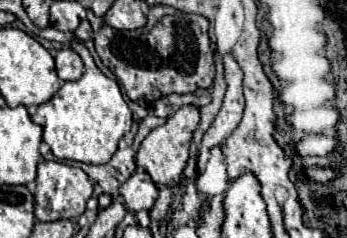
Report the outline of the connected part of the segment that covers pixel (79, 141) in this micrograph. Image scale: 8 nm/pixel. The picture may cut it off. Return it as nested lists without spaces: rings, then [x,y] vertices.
[[[75,40],[71,44],[85,62],[85,74],[75,82],[65,82],[59,92],[37,108],[31,116],[35,124],[43,126],[43,140],[51,152],[61,160],[75,160],[87,164],[105,164],[117,150],[119,140],[131,130],[133,112],[121,96],[121,88],[115,80],[107,78],[93,62],[89,50]]]

